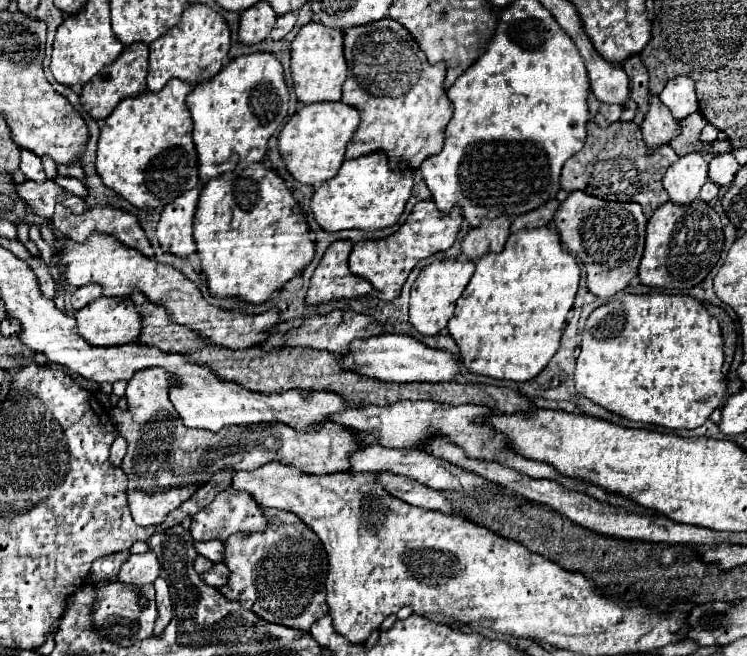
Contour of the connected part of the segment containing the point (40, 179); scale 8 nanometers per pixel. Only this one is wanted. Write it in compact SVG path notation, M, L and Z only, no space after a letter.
M22 151L22 161L20 161L20 171L26 175L26 179L32 179L36 183L44 183L46 175L42 169L42 161L32 155L30 151Z

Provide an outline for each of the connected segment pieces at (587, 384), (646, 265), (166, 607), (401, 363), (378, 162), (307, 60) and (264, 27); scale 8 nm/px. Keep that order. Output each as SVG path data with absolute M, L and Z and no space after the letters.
M620 295L596 307L586 319L580 355L576 359L576 393L630 421L654 423L668 429L696 429L726 399L728 381L722 373L724 341L718 319L690 295Z
M668 201L660 205L648 219L646 247L638 271L640 281L650 287L670 289L690 289L698 285L720 259L722 251L722 243L718 245L720 235L722 235L720 217L706 201L694 201L688 205L676 205Z
M162 577L154 581L154 587L156 587L156 605L158 605L158 627L154 629L154 635L160 635L164 627L170 623L172 603L170 603L170 593L168 593L168 583Z
M390 333L362 341L356 339L352 351L342 361L342 367L350 367L366 377L374 377L388 383L414 383L414 381L446 383L454 381L454 377L462 371L462 365L464 365L462 359L450 351L428 347L408 335L390 335Z
M368 153L342 163L336 177L322 183L312 195L312 213L324 231L366 229L376 231L398 223L404 205L412 193L416 171L410 167L390 169L386 153Z
M308 23L300 27L296 39L292 41L290 51L292 51L292 81L298 101L302 103L338 101L342 95L342 85L348 77L342 29L332 29L322 23Z
M258 1L256 5L248 7L240 15L240 31L238 31L240 41L246 45L260 43L262 39L268 37L270 27L274 25L274 19L276 19L276 13L268 1Z

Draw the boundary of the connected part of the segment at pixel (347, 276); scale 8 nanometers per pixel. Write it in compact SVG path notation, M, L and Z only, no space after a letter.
M334 241L324 257L320 259L314 275L310 279L310 287L306 293L306 303L326 303L332 299L350 299L370 293L370 283L362 277L356 277L348 269L348 255L352 251L352 241Z

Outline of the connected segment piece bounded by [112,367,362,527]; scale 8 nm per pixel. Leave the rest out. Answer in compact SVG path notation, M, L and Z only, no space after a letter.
M152 367L152 369L138 371L126 387L128 409L122 411L116 407L112 411L112 423L118 427L118 433L128 441L128 451L126 451L126 457L122 459L122 471L128 475L128 503L130 503L130 511L132 511L136 525L158 527L160 523L164 523L166 515L174 511L176 507L180 507L180 503L184 503L194 493L194 487L198 487L198 483L206 483L206 479L210 479L210 475L222 467L234 467L236 471L240 469L252 471L252 469L266 465L268 461L280 461L286 465L300 467L302 471L312 473L312 475L330 475L338 471L350 471L348 459L352 453L356 453L362 447L358 439L346 427L332 423L332 421L324 423L320 431L308 431L308 433L296 431L286 423L224 427L218 433L202 431L202 429L188 429L168 399L168 381L170 381L170 375L162 369Z

